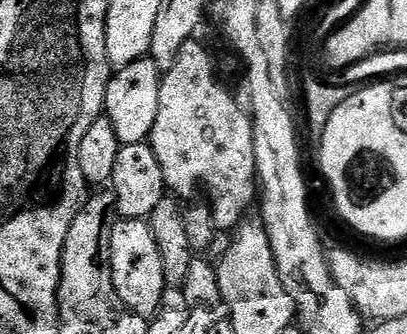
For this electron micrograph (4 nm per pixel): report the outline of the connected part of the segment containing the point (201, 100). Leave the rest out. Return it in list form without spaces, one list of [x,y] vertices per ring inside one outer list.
[[[193,38],[181,46],[177,62],[173,62],[171,69],[162,73],[161,79],[161,106],[157,106],[157,122],[151,131],[149,143],[157,154],[157,160],[161,162],[168,189],[179,198],[195,196],[203,191],[215,213],[216,229],[238,229],[244,219],[242,216],[257,204],[255,125],[248,109],[239,108],[230,90],[219,81],[210,54],[205,45],[198,44],[198,39]]]

